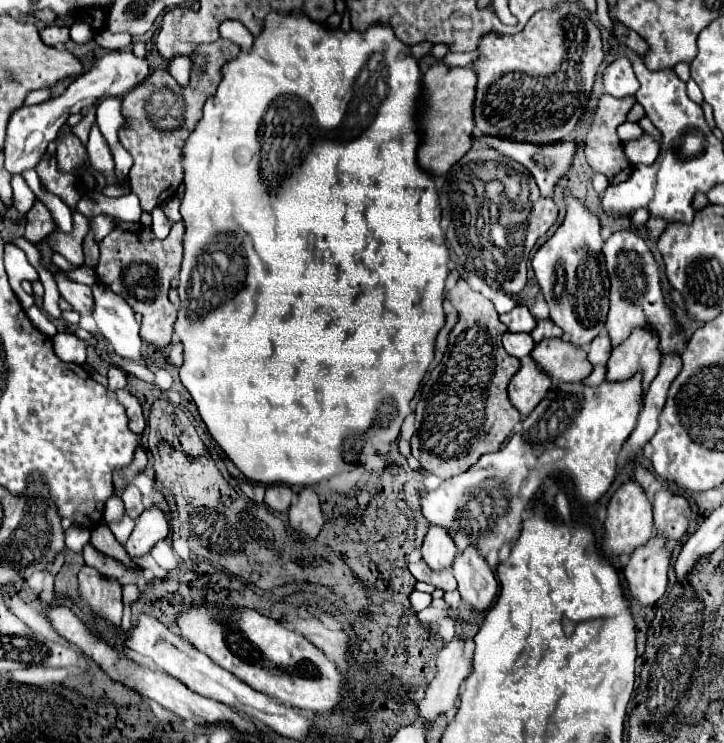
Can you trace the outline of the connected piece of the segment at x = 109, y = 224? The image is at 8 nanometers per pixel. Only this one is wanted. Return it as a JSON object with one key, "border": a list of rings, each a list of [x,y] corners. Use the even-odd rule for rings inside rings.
{"border":[[[98,215],[98,217],[92,217],[92,219],[90,219],[90,225],[92,225],[92,229],[94,229],[94,239],[100,241],[102,237],[106,237],[106,235],[112,231],[114,219],[108,217],[108,215]]]}

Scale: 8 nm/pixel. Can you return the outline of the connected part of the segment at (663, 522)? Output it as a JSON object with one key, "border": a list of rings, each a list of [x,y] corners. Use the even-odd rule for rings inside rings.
{"border":[[[658,491],[652,501],[654,511],[654,529],[668,543],[674,543],[684,537],[690,521],[690,505],[682,495],[672,491]]]}

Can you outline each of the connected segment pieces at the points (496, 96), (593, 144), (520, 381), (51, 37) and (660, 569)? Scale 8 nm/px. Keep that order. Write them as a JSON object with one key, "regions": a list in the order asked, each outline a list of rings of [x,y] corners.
{"regions":[[[[562,3],[554,11],[534,13],[520,33],[490,33],[482,37],[478,43],[478,53],[478,59],[472,63],[478,77],[474,99],[474,133],[532,143],[554,143],[564,139],[574,129],[588,105],[592,85],[604,57],[598,27],[576,3]]],[[[602,95],[600,103],[598,103],[598,109],[596,109],[596,115],[594,115],[594,123],[588,131],[588,135],[584,137],[584,143],[586,143],[584,153],[586,153],[586,159],[588,159],[590,167],[598,173],[604,173],[612,185],[620,183],[626,175],[630,175],[632,165],[626,163],[626,159],[622,155],[622,147],[620,147],[620,139],[616,135],[616,127],[626,121],[626,113],[630,111],[630,107],[634,103],[636,103],[634,97],[616,99],[616,97],[610,97],[610,95]]],[[[530,357],[522,359],[520,371],[512,377],[508,385],[508,399],[518,409],[522,417],[528,417],[530,411],[546,397],[552,379],[544,375]]],[[[46,27],[42,33],[40,33],[42,41],[50,47],[56,47],[56,45],[64,45],[68,39],[70,39],[70,29],[68,27]]],[[[654,535],[646,547],[634,551],[622,571],[630,597],[644,607],[654,605],[666,591],[670,555],[666,553],[664,543],[664,539]]]]}

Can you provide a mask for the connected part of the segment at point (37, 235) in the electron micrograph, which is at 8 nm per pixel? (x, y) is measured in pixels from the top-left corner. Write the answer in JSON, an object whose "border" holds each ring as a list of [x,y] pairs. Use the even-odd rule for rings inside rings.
{"border":[[[36,199],[34,207],[28,211],[26,215],[28,219],[28,225],[26,225],[26,231],[24,231],[24,237],[32,243],[44,239],[46,235],[50,235],[54,231],[54,221],[52,221],[52,215],[48,211],[48,207]]]}

